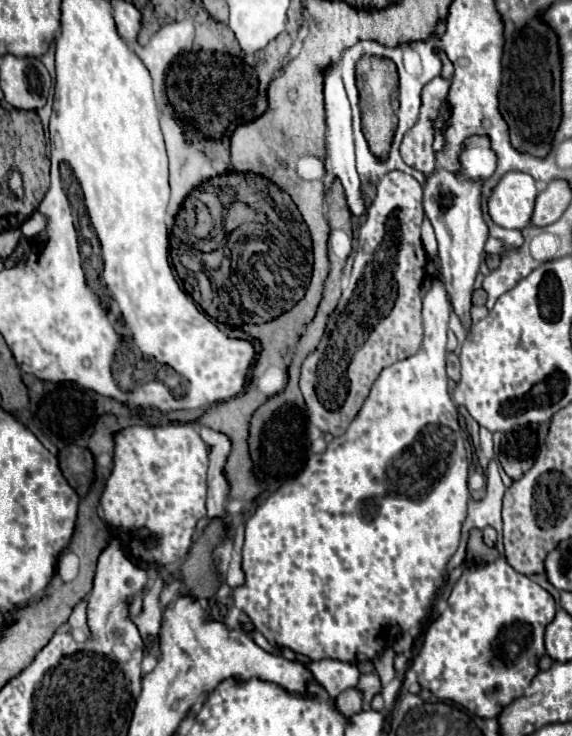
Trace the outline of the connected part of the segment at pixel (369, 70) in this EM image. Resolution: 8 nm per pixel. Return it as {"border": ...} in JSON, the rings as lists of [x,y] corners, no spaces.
{"border":[[[363,57],[357,63],[357,87],[359,87],[359,99],[361,99],[361,123],[363,133],[369,141],[371,151],[385,159],[387,151],[391,147],[391,139],[397,127],[397,71],[395,65],[387,59],[375,59],[375,57]]]}

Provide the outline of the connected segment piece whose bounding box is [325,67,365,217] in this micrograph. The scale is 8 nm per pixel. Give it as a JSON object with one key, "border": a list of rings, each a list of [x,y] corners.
{"border":[[[329,67],[327,75],[325,75],[325,113],[327,113],[327,147],[329,147],[329,157],[331,157],[331,173],[335,179],[341,181],[351,213],[355,217],[361,217],[365,213],[365,199],[363,199],[359,173],[355,169],[355,149],[353,149],[353,135],[351,135],[351,107],[349,107],[347,93],[343,91],[343,83],[339,79],[339,67]]]}

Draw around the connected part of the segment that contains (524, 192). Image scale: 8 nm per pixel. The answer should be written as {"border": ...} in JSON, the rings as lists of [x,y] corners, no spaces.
{"border":[[[507,173],[489,197],[489,215],[505,229],[525,229],[531,225],[537,195],[539,185],[531,175]]]}

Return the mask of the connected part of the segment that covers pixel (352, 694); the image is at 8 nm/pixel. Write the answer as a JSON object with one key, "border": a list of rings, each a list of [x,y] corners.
{"border":[[[347,689],[337,697],[337,707],[343,711],[343,715],[353,717],[355,713],[361,713],[363,709],[363,691],[361,689]]]}

